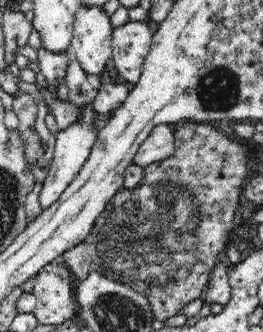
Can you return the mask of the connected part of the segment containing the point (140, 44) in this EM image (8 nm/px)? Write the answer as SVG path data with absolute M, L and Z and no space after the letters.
M132 20L114 29L112 58L115 67L122 78L136 84L153 41L152 30L147 21Z

